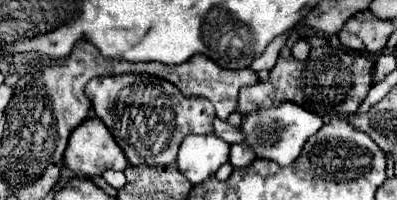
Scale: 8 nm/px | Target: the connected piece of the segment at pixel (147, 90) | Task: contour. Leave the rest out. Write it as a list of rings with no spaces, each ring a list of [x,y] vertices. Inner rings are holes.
[[[121,74],[121,76],[101,76],[93,78],[85,86],[87,96],[91,98],[95,114],[105,122],[115,142],[123,148],[131,166],[167,166],[175,162],[179,144],[189,134],[211,134],[215,108],[207,98],[185,98],[171,82],[155,76],[135,76],[135,74]]]

